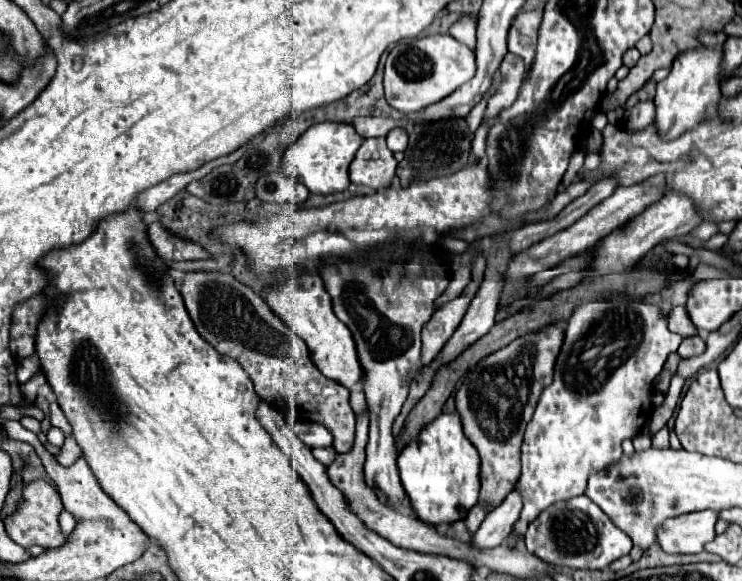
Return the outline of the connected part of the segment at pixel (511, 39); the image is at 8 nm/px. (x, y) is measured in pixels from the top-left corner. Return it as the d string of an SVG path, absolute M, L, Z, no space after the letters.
M535 8L531 12L519 12L513 20L511 30L508 32L508 51L525 60L525 74L529 76L533 62L535 62L535 48L537 48L537 32L543 20L543 10Z

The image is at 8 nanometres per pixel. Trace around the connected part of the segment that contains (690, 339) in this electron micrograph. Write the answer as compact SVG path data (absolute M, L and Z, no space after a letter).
M697 334L697 336L687 336L687 338L683 338L683 342L681 342L681 346L679 346L679 356L681 358L689 358L689 356L693 356L693 354L701 354L705 350L705 342L703 342L703 338Z

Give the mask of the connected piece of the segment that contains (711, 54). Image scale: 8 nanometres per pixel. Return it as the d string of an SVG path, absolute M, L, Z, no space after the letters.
M721 44L691 48L675 58L669 76L657 84L657 94L655 94L655 108L657 108L655 124L659 128L661 138L673 140L713 114L713 110L721 100L721 92L719 92L721 70L723 70Z

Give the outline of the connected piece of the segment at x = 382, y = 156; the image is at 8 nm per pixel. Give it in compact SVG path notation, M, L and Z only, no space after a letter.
M365 138L361 148L357 150L353 164L349 166L349 176L355 184L379 190L391 186L395 178L395 168L397 160L387 148L385 138Z

